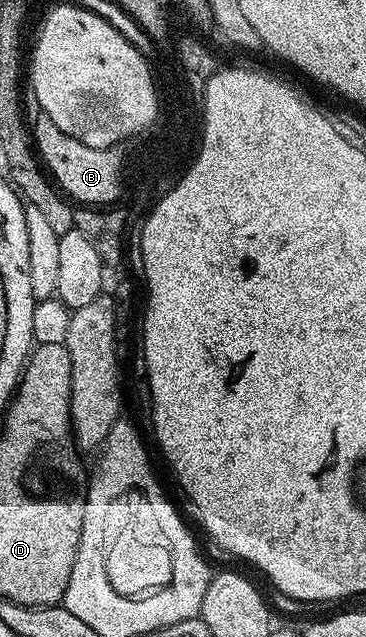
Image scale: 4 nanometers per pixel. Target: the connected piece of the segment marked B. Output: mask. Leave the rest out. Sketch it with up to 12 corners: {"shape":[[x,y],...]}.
{"shape":[[40,114],[34,151],[80,206],[115,205],[118,154],[86,146]]}

